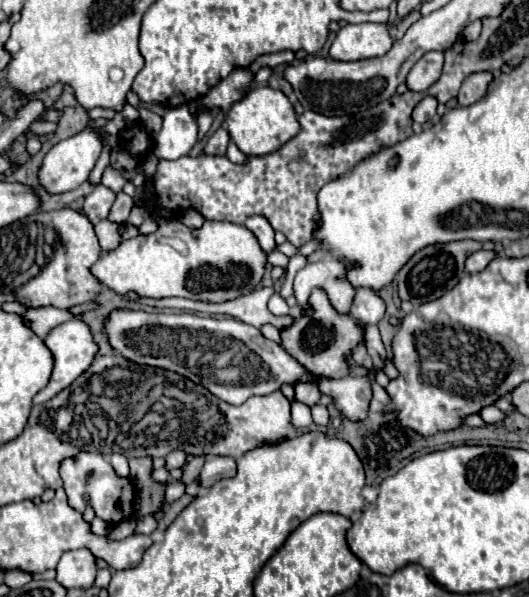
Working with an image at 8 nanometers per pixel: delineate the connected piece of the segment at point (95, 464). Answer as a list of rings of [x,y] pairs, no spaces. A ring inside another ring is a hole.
[[[80,452],[76,458],[68,458],[60,466],[60,476],[64,480],[64,490],[68,494],[68,504],[74,510],[84,512],[86,504],[82,500],[82,494],[90,494],[90,506],[94,508],[96,516],[106,520],[108,524],[118,524],[120,520],[128,518],[134,514],[132,510],[132,500],[134,500],[134,488],[128,478],[118,478],[114,468],[108,464],[108,458],[102,454],[92,454],[92,452]],[[90,474],[90,478],[88,478]]]

